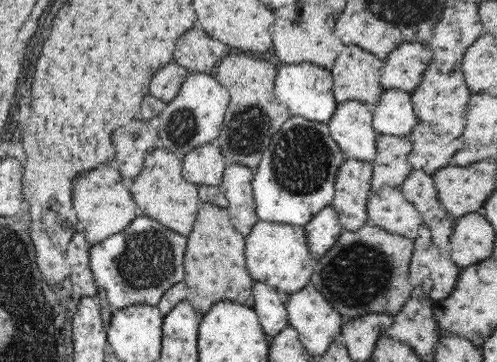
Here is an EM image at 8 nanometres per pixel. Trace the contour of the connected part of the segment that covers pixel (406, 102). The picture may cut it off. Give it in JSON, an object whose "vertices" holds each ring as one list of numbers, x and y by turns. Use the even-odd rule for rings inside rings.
{"vertices":[[387,89,380,102,372,106,372,126,379,134,409,138,418,122,411,93,399,89]]}

